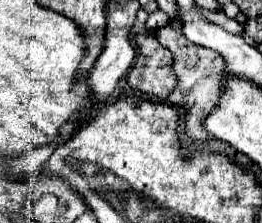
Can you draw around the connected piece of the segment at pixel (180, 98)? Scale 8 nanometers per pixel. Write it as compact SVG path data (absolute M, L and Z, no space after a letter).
M173 19L169 25L165 27L159 27L155 31L155 37L157 41L169 49L173 53L173 73L177 77L177 89L173 91L173 95L169 95L169 103L175 103L177 107L187 107L187 133L193 137L193 139L207 139L207 131L203 129L201 121L215 109L215 105L219 103L219 97L223 95L225 91L225 81L227 81L227 69L225 69L225 61L223 57L217 53L217 51L211 51L211 49L205 49L205 47L199 47L199 45L193 45L185 35L183 35L183 25Z

